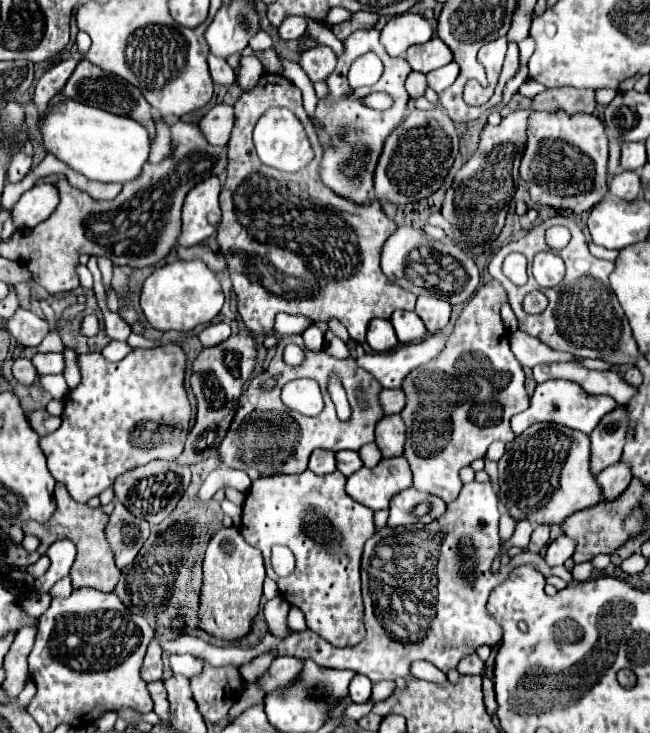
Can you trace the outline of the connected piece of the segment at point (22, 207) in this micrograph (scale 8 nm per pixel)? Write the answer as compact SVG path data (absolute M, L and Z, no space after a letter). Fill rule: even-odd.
M36 184L20 196L12 208L12 218L18 228L34 228L44 222L60 204L60 194L54 184Z

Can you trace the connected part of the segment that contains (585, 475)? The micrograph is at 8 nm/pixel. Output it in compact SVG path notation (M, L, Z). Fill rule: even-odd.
M542 422L526 428L506 444L506 452L498 462L498 500L516 522L528 520L534 524L562 524L574 512L586 510L602 498L602 490L590 474L590 438L586 434L560 424Z

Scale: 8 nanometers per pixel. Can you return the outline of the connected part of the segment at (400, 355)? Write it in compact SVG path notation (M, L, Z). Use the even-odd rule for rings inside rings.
M444 332L430 334L420 342L402 344L390 352L382 354L362 354L356 358L358 366L368 370L384 388L400 388L402 378L430 358L438 356L446 342Z

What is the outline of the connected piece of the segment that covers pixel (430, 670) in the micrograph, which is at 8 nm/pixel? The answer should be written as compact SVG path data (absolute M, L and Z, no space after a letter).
M416 660L410 664L410 674L414 678L422 678L428 682L444 682L447 680L446 674L442 670L438 670L434 664L426 662L426 660Z

